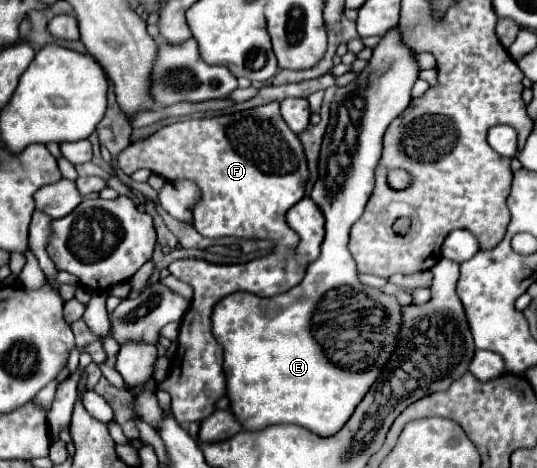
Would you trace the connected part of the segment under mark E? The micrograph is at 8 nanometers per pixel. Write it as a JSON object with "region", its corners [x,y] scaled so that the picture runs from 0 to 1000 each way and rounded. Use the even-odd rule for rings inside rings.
{"region":[[[737,56],[711,77],[708,94],[696,103],[693,124],[667,158],[667,167],[622,197],[615,222],[615,261],[600,299],[592,342],[592,385],[577,410],[577,423],[603,457],[607,504],[600,517],[600,543],[574,568],[566,598],[540,624],[510,637],[480,637],[462,624],[439,624],[410,641],[399,658],[395,709],[417,744],[417,795],[428,876],[454,919],[488,919],[507,906],[555,906],[592,932],[622,932],[648,902],[648,893],[659,885],[659,872],[674,859],[682,838],[708,803],[708,786],[693,786],[689,795],[644,795],[626,778],[615,778],[600,744],[592,744],[592,731],[577,709],[577,692],[592,641],[600,641],[600,632],[615,615],[622,620],[633,611],[652,611],[667,615],[667,624],[682,624],[682,611],[674,611],[667,598],[663,560],[648,538],[648,504],[655,479],[674,462],[678,440],[696,406],[696,363],[711,333],[711,291],[726,261],[745,248],[764,222],[764,197],[771,175],[778,171],[778,150],[782,145],[771,124],[771,107],[752,94],[749,64],[745,56]]]}

